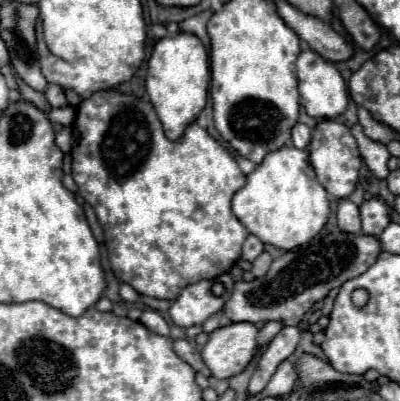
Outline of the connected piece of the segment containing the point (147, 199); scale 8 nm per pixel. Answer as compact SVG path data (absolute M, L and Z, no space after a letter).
M106 90L106 92L96 92L94 96L90 96L90 98L86 98L86 100L82 100L78 104L78 112L76 112L72 132L74 132L72 178L78 184L80 196L96 210L96 216L98 216L102 228L104 228L104 234L106 234L106 248L108 248L110 266L112 266L112 270L114 270L114 274L116 274L116 278L120 282L130 284L136 292L140 292L144 296L174 300L174 298L180 296L180 290L184 290L184 286L190 286L192 282L200 282L200 280L208 280L208 278L216 278L220 274L226 274L240 260L242 244L244 244L244 240L248 236L248 230L232 214L232 194L236 194L236 190L240 190L240 186L244 186L244 174L238 168L234 156L222 144L218 144L204 128L200 128L194 122L194 124L190 124L186 128L186 134L184 134L182 140L170 142L164 136L160 120L158 120L158 116L156 116L150 102L146 102L142 98L136 98L136 96L120 94L116 90Z

